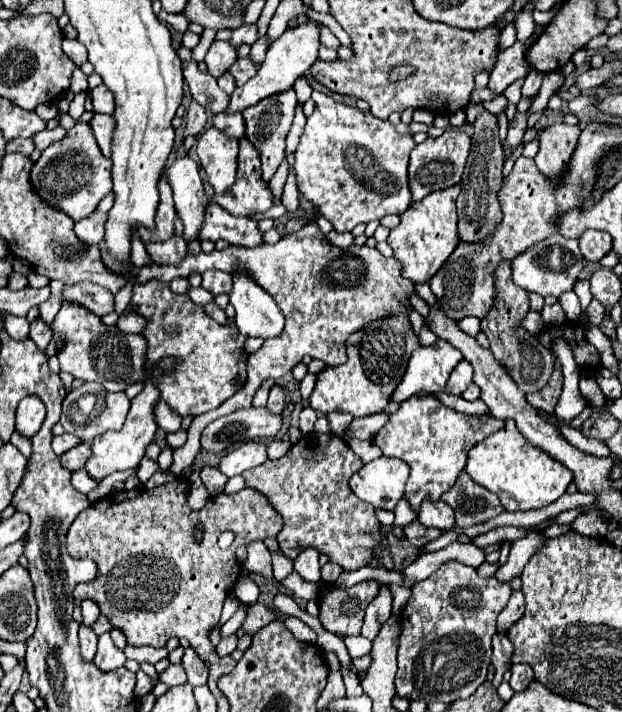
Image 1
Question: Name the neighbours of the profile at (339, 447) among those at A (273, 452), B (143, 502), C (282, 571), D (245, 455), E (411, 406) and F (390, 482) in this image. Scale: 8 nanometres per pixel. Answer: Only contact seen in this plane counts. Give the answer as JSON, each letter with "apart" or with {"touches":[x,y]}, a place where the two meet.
{"A":{"touches":[282,456]},"B":{"touches":[270,505]},"C":{"touches":[285,556]},"D":{"touches":[253,467]},"E":"apart","F":{"touches":[355,493]}}

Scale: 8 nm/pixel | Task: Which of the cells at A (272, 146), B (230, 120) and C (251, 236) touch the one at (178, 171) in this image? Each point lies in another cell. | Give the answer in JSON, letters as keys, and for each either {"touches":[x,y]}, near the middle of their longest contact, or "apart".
{"A":"apart","B":"apart","C":{"touches":[203,220]}}

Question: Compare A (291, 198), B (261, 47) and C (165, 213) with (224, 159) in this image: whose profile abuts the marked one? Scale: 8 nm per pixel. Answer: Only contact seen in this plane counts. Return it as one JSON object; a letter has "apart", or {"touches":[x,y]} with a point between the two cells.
{"A":"apart","B":"apart","C":"apart"}

